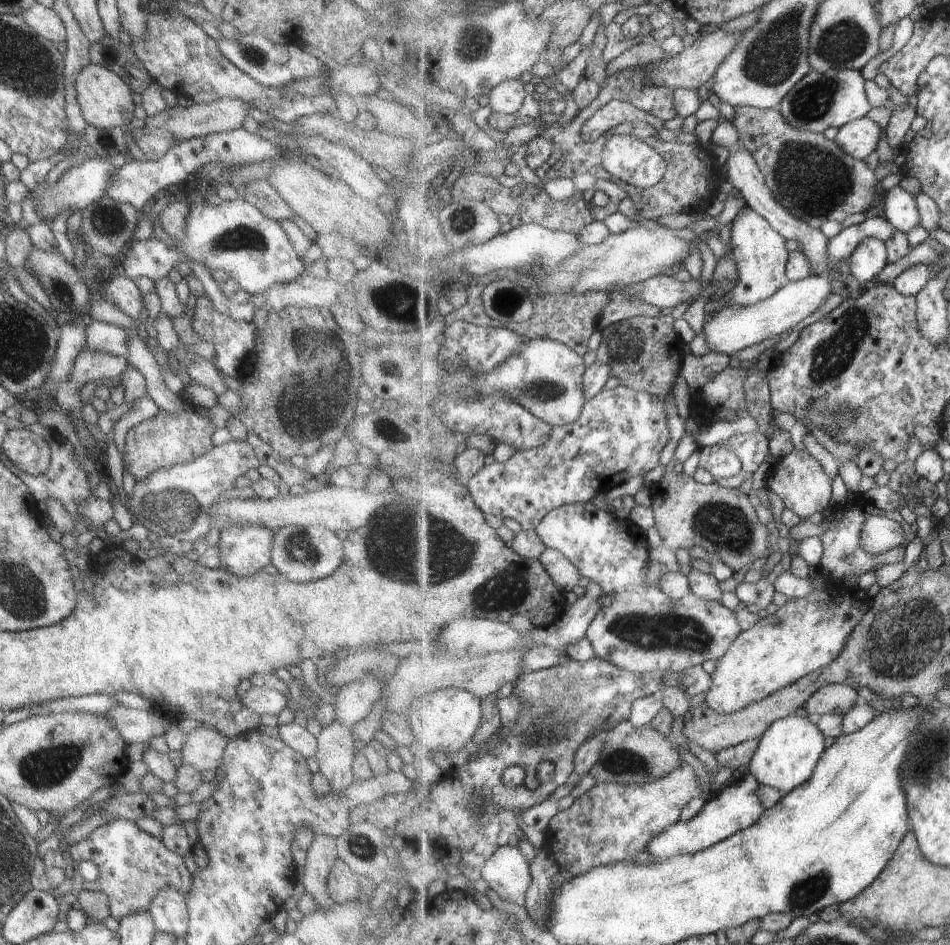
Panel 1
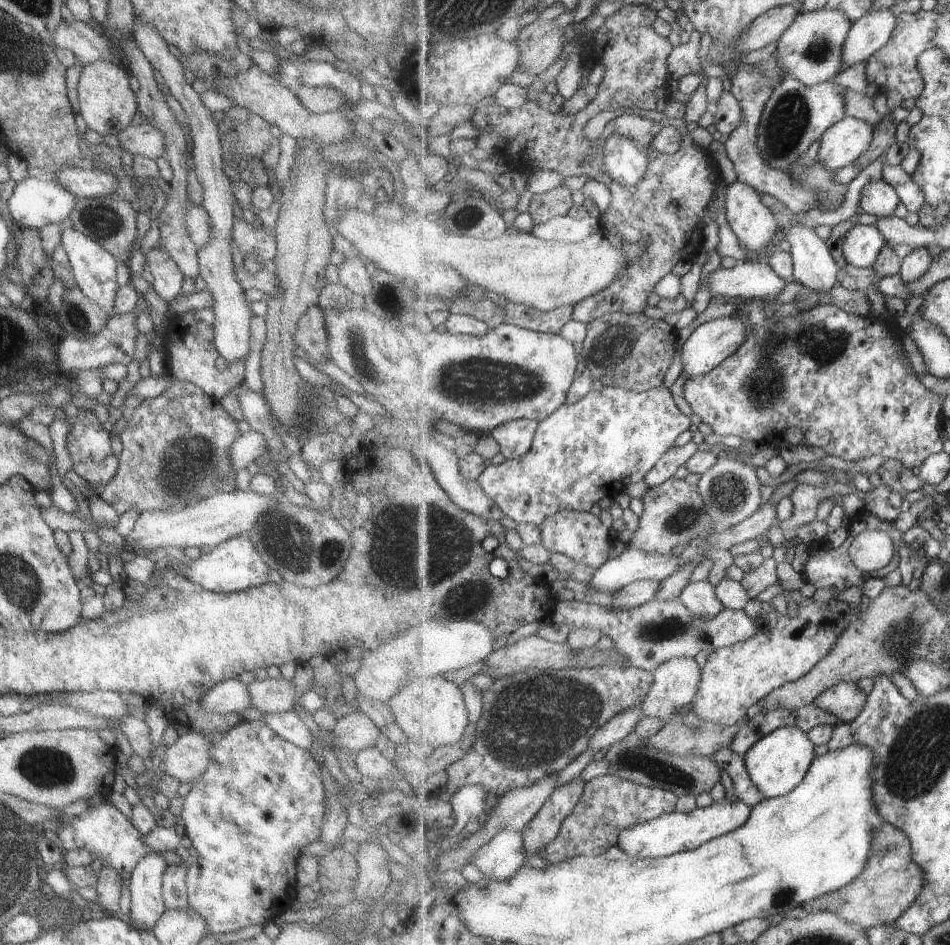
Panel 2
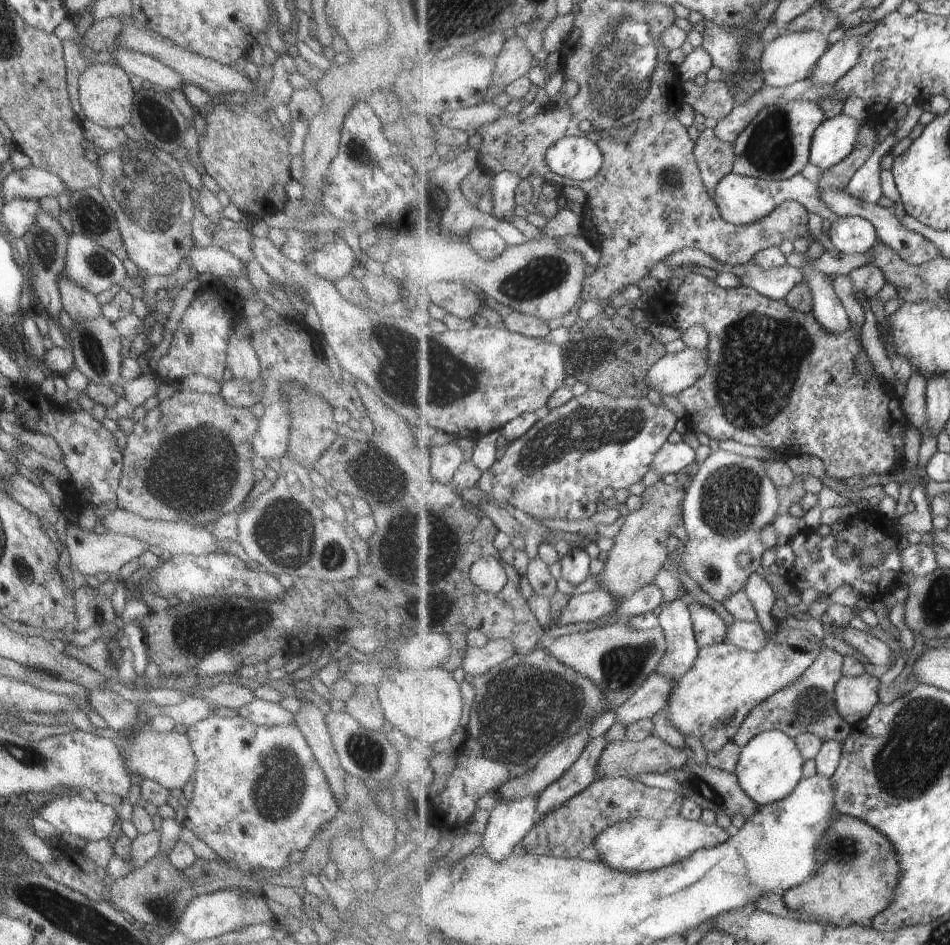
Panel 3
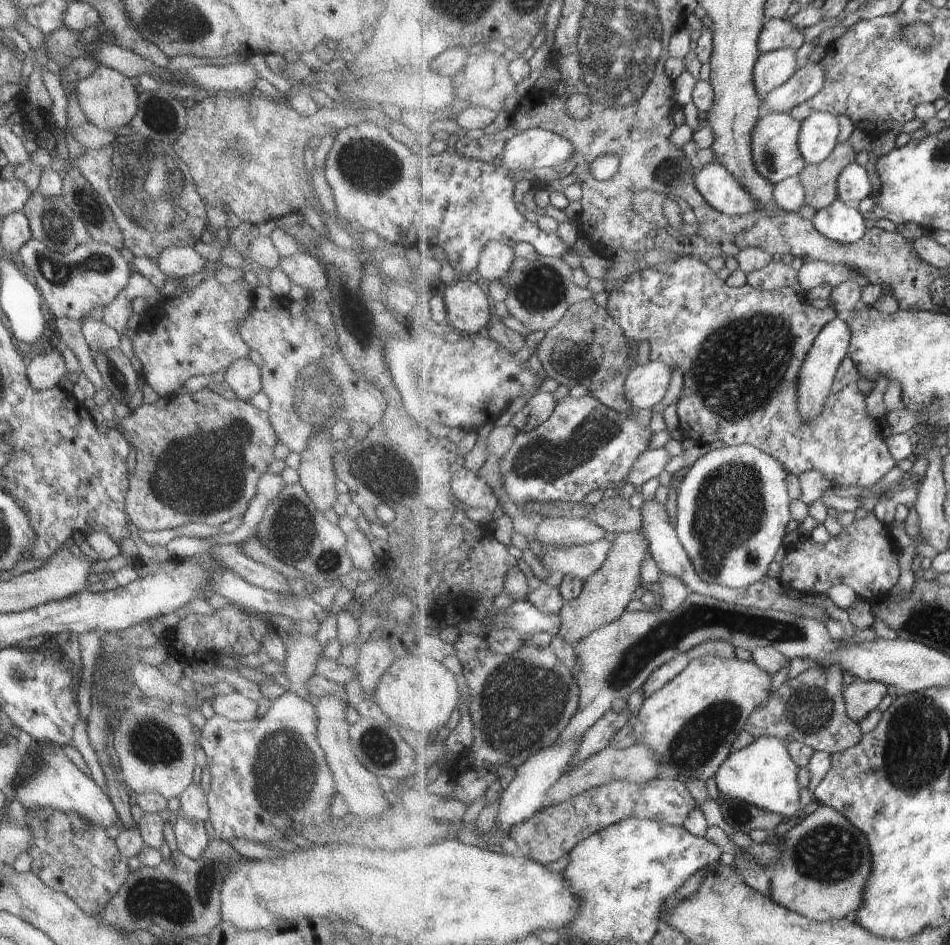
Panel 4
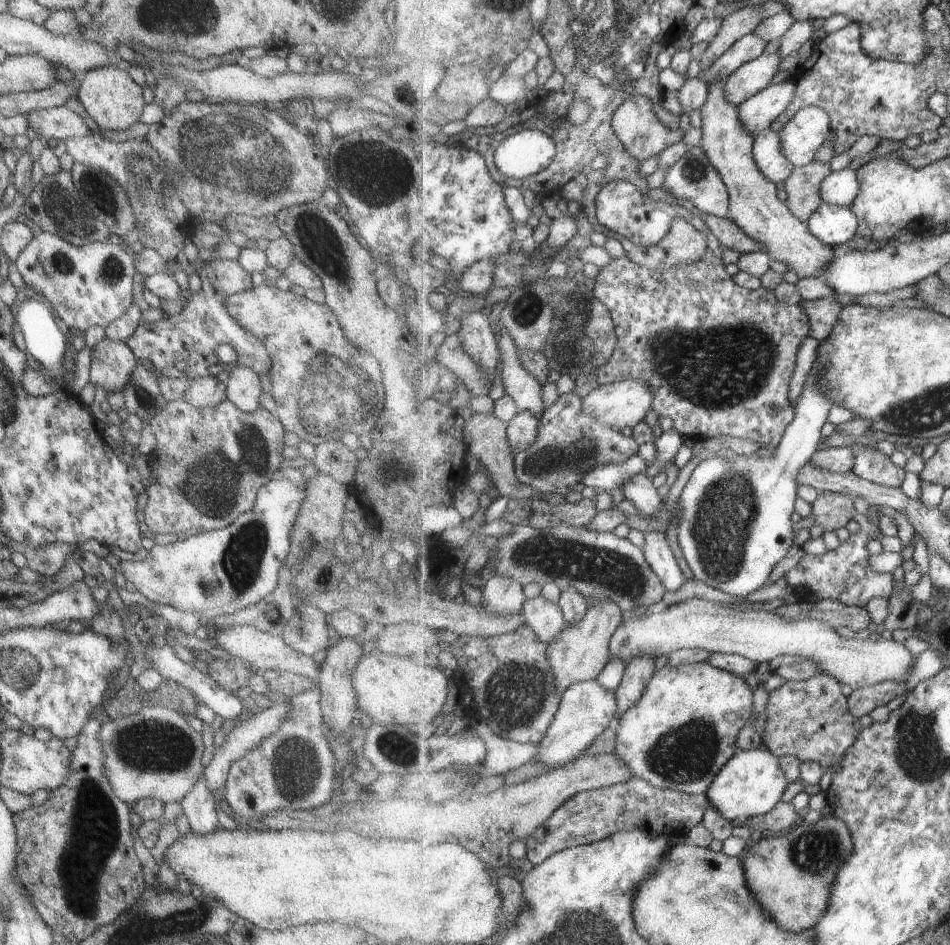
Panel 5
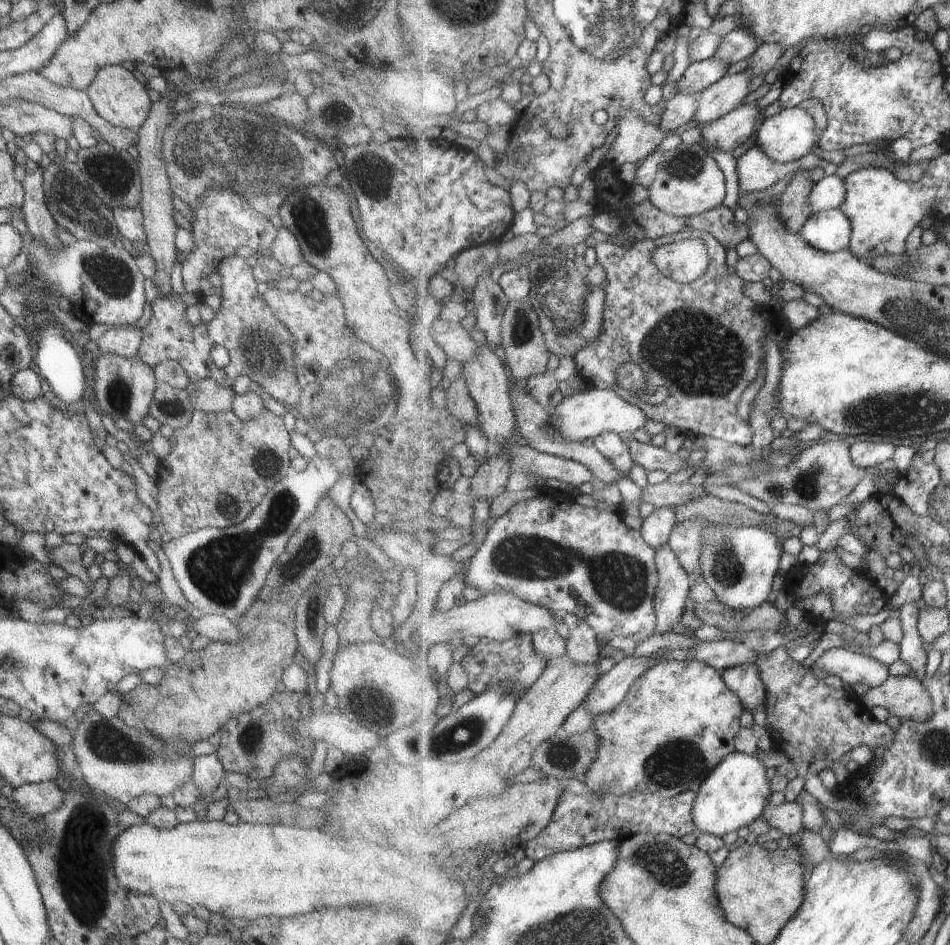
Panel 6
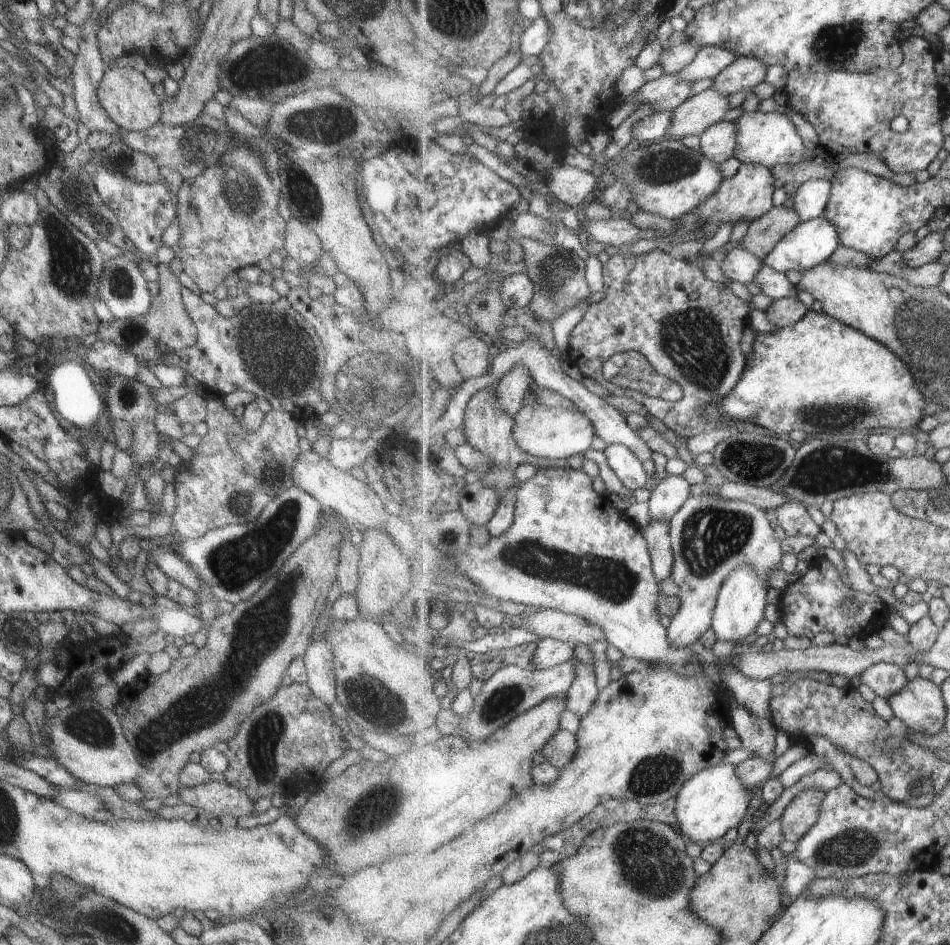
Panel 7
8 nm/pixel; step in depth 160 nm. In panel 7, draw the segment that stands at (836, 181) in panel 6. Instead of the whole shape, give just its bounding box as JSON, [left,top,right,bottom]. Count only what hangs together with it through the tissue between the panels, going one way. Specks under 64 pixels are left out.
[794,178,833,222]

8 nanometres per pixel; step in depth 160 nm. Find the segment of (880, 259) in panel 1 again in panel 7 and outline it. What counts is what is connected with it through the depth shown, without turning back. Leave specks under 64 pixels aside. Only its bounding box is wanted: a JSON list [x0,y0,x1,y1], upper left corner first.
[764,216,841,273]

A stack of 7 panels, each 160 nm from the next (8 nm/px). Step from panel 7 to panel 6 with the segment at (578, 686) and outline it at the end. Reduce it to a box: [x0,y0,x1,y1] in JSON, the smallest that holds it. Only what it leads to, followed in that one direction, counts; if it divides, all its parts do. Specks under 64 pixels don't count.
[567,621,601,665]

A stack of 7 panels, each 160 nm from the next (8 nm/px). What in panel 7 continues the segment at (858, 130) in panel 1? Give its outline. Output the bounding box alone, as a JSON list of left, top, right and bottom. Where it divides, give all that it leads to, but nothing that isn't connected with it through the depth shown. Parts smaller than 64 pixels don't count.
[734,111,810,168]

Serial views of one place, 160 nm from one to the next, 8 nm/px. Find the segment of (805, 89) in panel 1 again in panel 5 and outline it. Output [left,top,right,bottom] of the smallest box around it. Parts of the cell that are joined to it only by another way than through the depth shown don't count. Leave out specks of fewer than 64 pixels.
[754,128,796,184]

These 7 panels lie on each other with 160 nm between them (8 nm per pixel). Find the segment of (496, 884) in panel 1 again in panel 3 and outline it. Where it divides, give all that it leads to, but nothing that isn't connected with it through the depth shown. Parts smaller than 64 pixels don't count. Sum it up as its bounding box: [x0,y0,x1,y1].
[481,795,540,861]

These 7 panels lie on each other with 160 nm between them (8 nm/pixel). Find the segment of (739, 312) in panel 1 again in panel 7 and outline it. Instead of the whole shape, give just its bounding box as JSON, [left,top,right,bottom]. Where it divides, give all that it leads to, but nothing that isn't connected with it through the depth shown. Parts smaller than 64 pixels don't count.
[514,395,595,459]

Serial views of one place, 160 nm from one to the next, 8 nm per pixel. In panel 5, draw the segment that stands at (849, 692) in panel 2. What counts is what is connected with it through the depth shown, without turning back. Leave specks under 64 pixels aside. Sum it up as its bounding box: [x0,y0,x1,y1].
[849,680,909,718]

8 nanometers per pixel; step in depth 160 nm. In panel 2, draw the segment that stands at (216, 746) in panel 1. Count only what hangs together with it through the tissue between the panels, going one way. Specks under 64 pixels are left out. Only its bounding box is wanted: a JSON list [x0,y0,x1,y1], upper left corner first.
[160,731,210,784]

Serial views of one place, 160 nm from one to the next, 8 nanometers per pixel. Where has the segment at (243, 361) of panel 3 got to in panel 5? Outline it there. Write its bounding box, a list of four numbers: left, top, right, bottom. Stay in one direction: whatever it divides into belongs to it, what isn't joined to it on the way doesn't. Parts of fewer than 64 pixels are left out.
[226,367,263,413]

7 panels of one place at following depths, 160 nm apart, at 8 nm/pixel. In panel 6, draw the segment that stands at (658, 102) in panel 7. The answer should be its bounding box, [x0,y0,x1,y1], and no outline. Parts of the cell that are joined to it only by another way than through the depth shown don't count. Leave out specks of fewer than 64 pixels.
[677,57,730,94]

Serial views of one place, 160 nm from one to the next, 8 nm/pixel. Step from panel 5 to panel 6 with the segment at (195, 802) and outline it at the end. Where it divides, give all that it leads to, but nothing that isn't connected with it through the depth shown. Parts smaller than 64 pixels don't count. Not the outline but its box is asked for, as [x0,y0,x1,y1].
[190,753,224,801]

